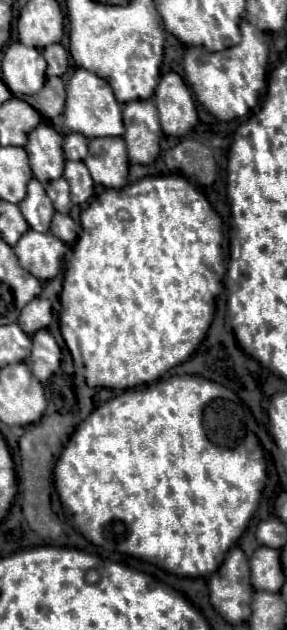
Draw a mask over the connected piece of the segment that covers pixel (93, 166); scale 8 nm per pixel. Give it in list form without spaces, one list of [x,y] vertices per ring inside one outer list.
[[[123,137],[89,139],[89,155],[85,165],[95,183],[103,187],[125,187],[129,175],[129,161]]]

